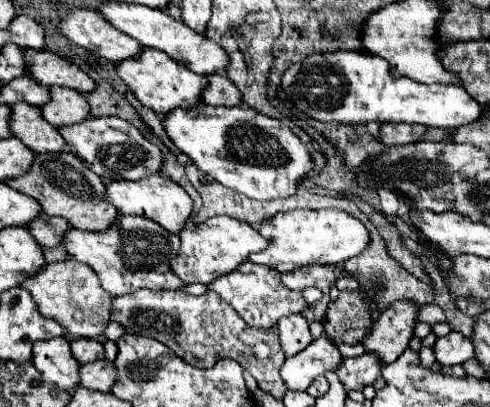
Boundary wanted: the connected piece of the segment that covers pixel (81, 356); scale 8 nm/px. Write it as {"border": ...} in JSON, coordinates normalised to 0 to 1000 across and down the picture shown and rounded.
{"border":[[[151,835],[143,845],[147,845],[147,870],[163,894],[212,880],[212,850],[204,835]]]}

